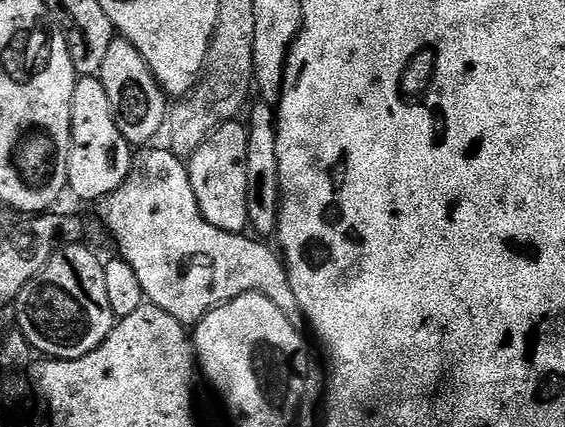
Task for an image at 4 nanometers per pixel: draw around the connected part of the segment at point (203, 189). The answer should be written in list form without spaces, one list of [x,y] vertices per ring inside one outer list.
[[[241,120],[225,121],[214,132],[214,136],[203,142],[195,153],[188,158],[190,182],[196,195],[196,203],[212,223],[212,227],[220,227],[220,231],[229,233],[246,233],[248,219],[248,128],[241,125]]]

